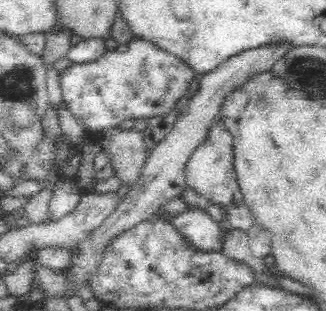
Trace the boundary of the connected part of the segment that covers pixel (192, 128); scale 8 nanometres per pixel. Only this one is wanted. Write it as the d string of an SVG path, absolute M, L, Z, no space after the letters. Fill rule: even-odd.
M276 40L264 45L257 45L229 57L226 61L219 63L211 72L204 74L204 77L200 79L199 91L188 103L191 109L184 117L176 121L173 131L148 152L146 159L139 167L140 175L136 179L136 183L131 185L130 191L126 193L120 207L90 233L90 239L86 238L79 243L78 251L72 255L71 265L76 278L82 278L84 282L87 282L87 273L93 265L96 265L102 246L109 238L120 230L131 228L135 223L154 216L170 199L181 197L184 191L184 164L188 161L190 151L200 145L209 122L220 113L224 97L235 89L250 83L261 72L269 71L278 59L296 46L292 40Z

